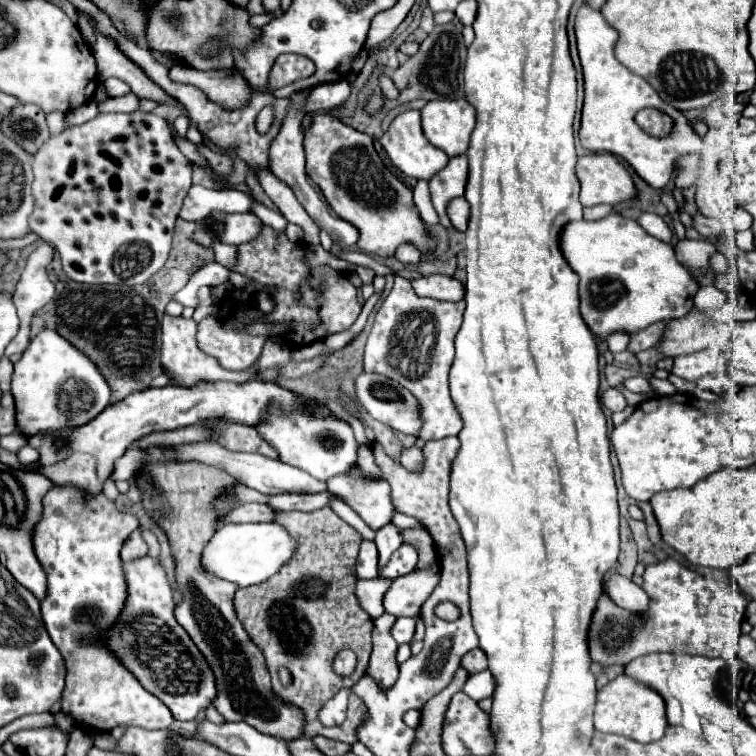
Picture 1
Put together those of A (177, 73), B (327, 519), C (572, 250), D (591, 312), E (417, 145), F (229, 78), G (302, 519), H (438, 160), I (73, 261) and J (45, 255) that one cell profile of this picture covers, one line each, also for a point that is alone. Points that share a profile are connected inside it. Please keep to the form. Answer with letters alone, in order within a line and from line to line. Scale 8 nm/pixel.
A F
B G
C D
E H
I
J

